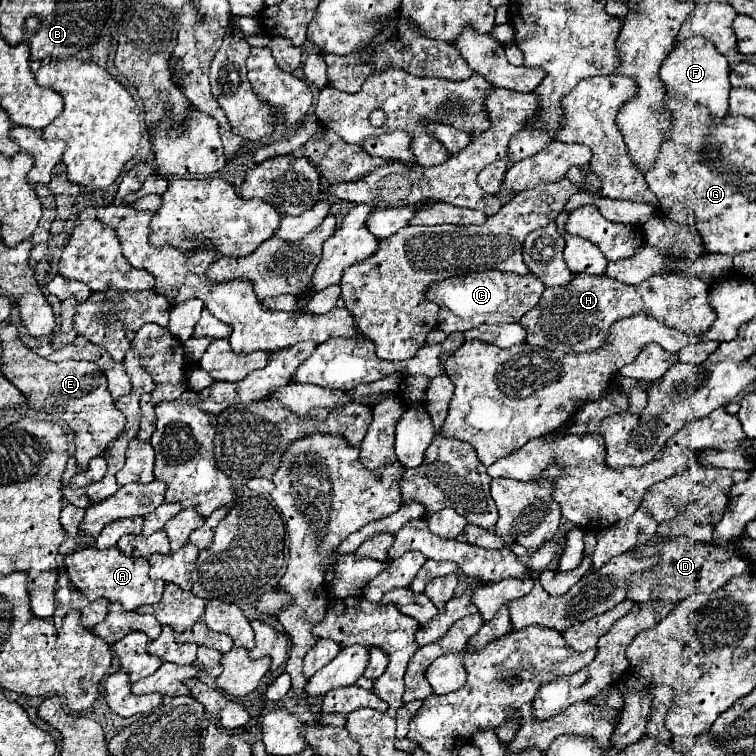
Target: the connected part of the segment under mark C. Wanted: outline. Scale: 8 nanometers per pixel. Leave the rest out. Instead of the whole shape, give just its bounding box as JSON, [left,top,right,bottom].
[427,269,545,335]

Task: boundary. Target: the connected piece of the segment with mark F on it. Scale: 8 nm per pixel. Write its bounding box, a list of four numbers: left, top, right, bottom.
[659,37,729,123]

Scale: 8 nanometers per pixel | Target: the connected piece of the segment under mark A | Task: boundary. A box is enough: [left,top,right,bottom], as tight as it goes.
[65,547,165,611]

